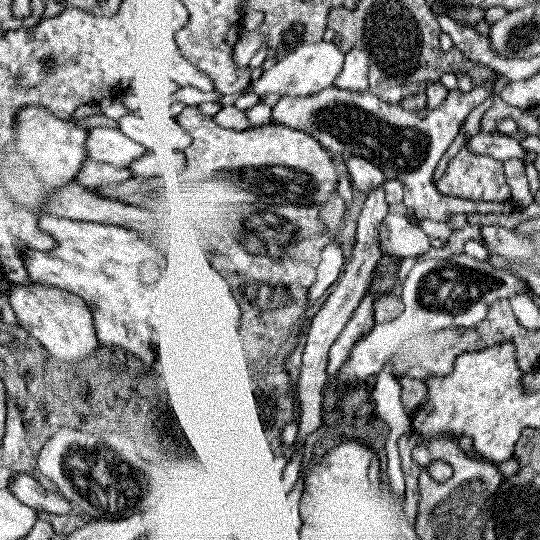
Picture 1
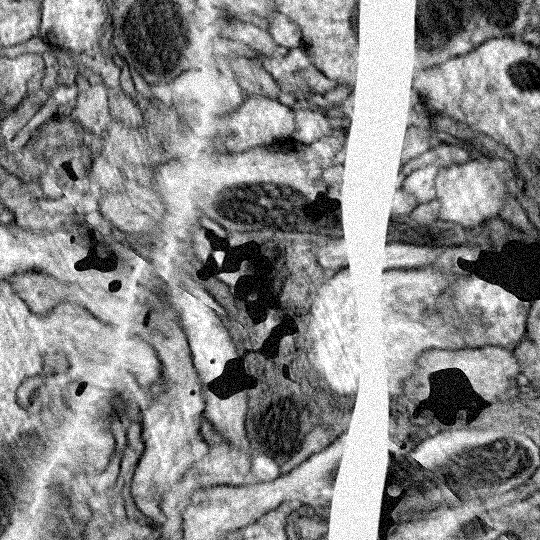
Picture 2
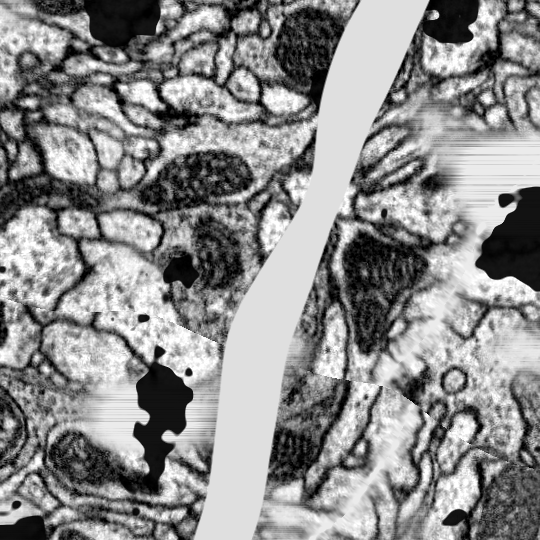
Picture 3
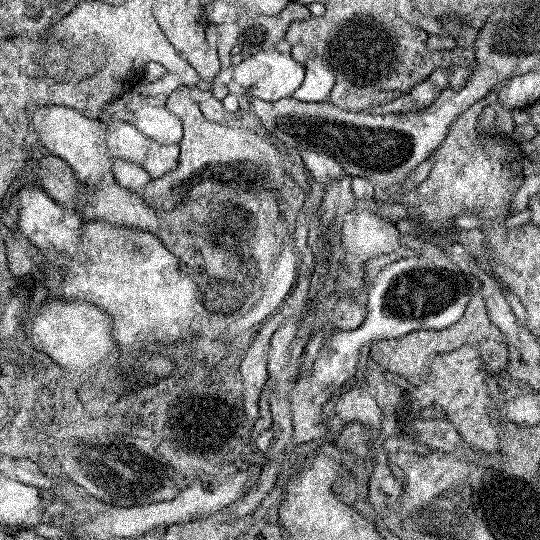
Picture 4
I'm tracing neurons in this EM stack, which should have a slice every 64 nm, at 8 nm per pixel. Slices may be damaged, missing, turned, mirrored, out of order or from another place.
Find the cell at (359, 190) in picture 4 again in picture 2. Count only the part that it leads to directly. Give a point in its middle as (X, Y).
(136, 174)

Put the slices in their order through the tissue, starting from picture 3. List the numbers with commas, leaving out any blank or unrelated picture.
3, 2, 1, 4

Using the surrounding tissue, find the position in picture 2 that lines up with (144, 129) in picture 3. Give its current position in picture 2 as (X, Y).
(321, 160)

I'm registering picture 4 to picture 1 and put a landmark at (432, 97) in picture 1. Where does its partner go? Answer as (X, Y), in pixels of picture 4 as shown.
(414, 100)

